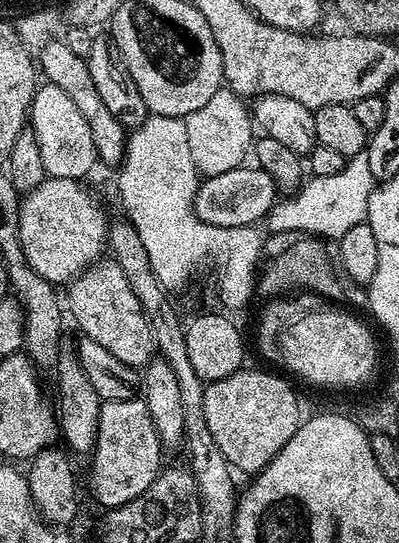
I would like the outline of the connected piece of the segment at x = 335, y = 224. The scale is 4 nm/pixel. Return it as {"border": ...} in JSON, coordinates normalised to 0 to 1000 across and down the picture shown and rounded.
{"border":[[[920,282],[870,293],[857,317],[837,324],[782,324],[709,372],[694,370],[667,400],[674,425],[752,422],[772,435],[850,442],[887,413],[922,400],[922,370],[937,348]]]}

